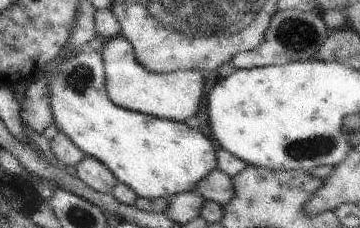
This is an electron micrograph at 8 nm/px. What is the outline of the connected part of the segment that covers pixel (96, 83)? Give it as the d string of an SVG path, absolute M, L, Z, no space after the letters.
M87 48L84 52L76 54L73 58L68 58L67 62L64 62L59 70L53 75L52 81L49 83L49 102L51 103L51 112L54 121L54 125L57 129L61 131L64 135L68 136L68 139L77 145L85 155L89 155L101 161L113 174L114 177L124 185L127 185L134 193L136 193L138 198L148 198L158 199L158 198L169 198L177 193L188 191L192 189L195 183L198 183L204 176L215 167L215 151L217 146L214 141L206 133L205 130L190 128L184 122L170 121L165 119L160 119L151 115L146 115L137 111L132 111L120 106L110 101L107 96L107 89L105 84L105 69L104 62L101 56L101 52L90 51Z

